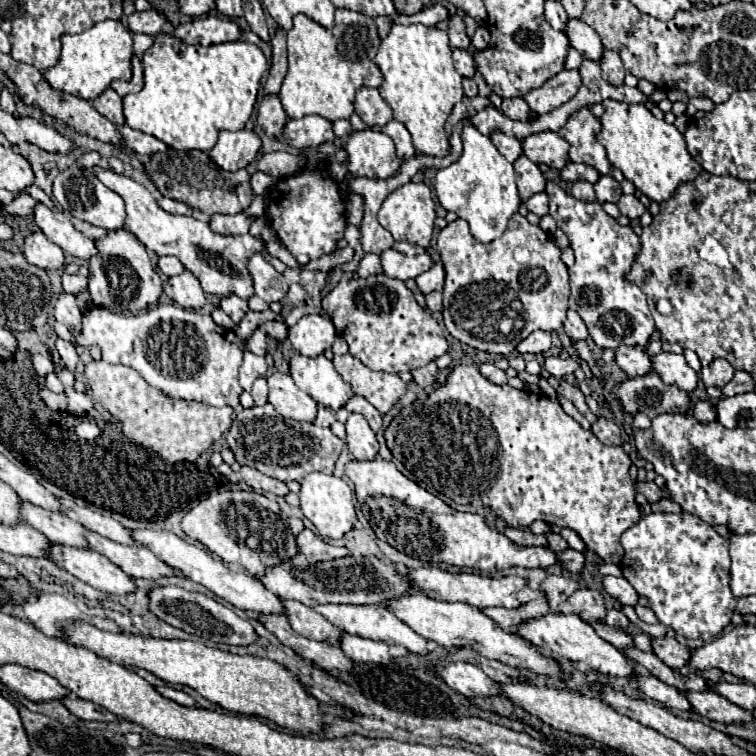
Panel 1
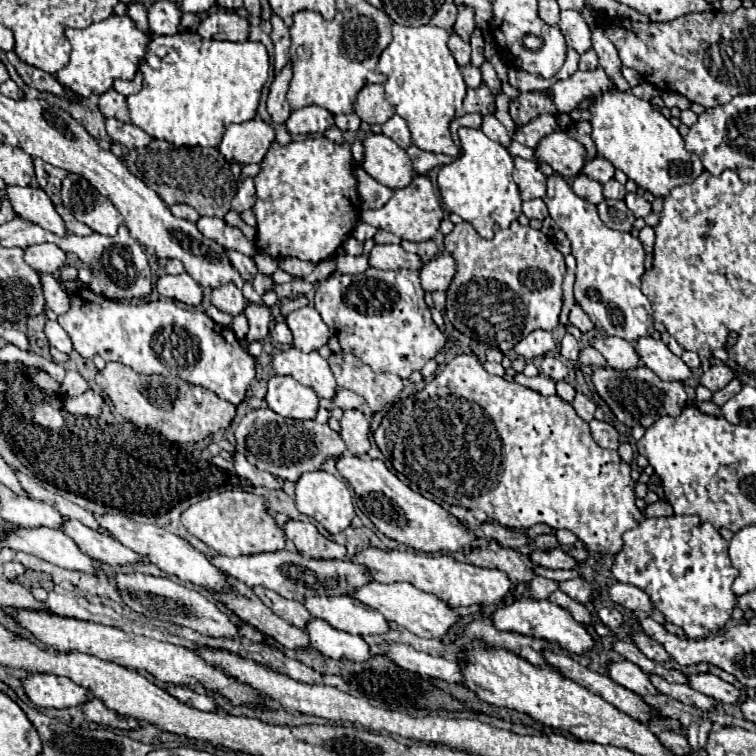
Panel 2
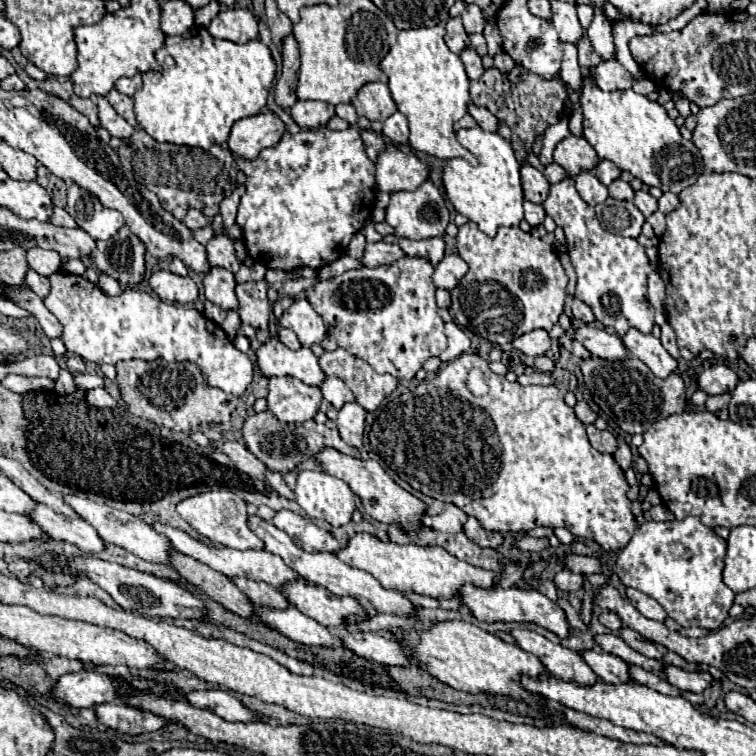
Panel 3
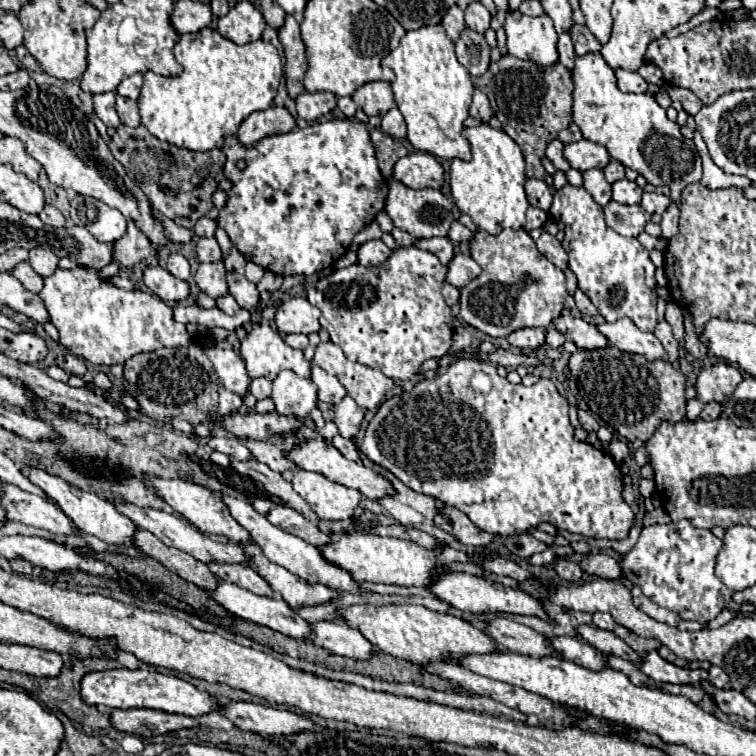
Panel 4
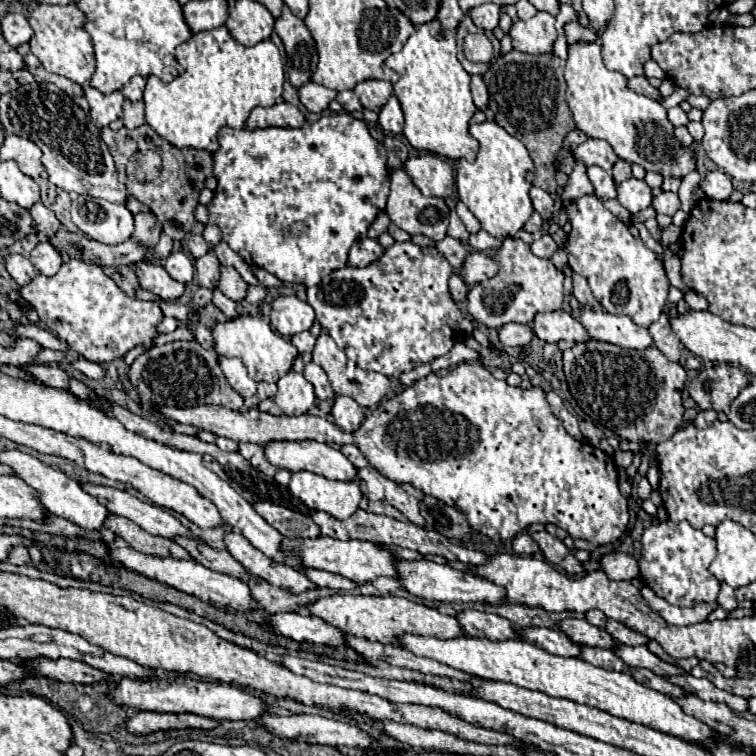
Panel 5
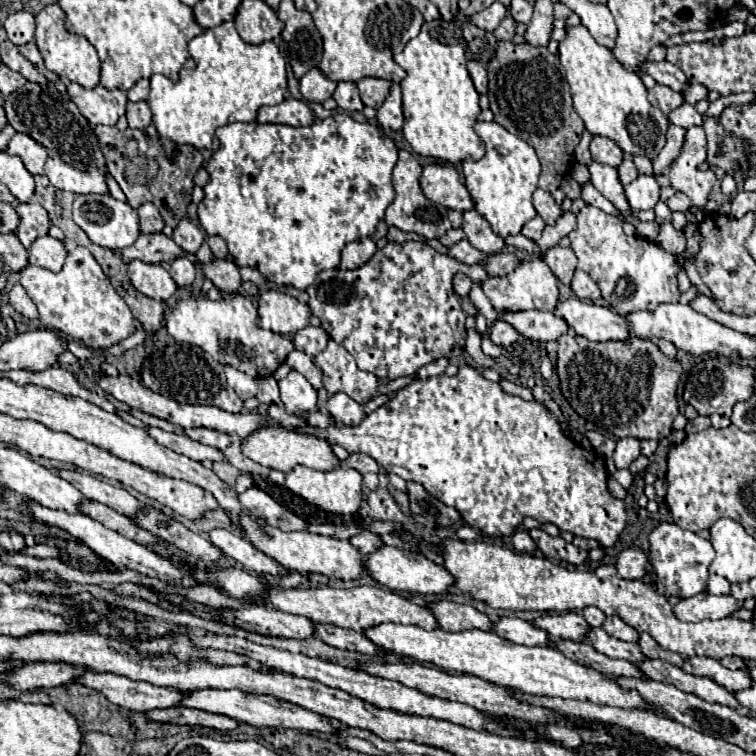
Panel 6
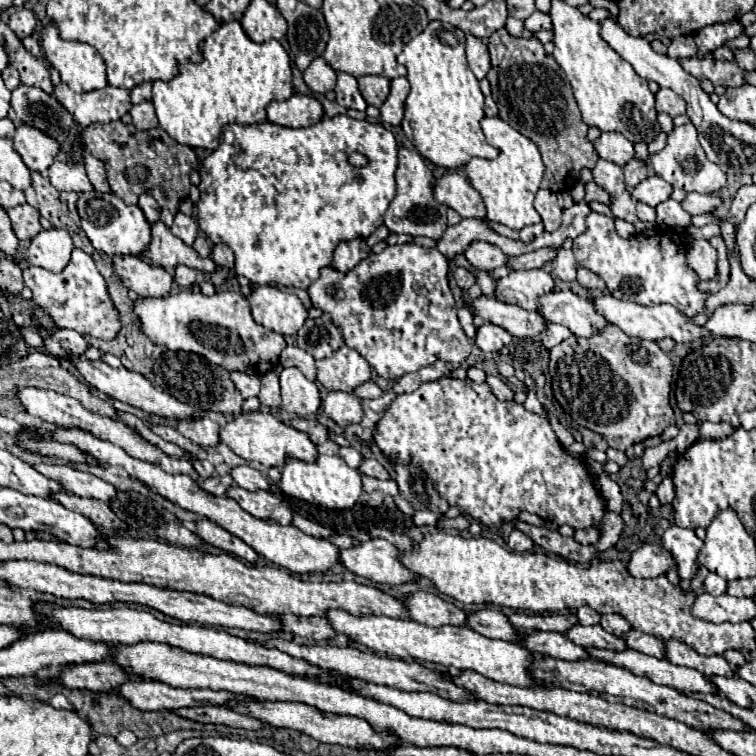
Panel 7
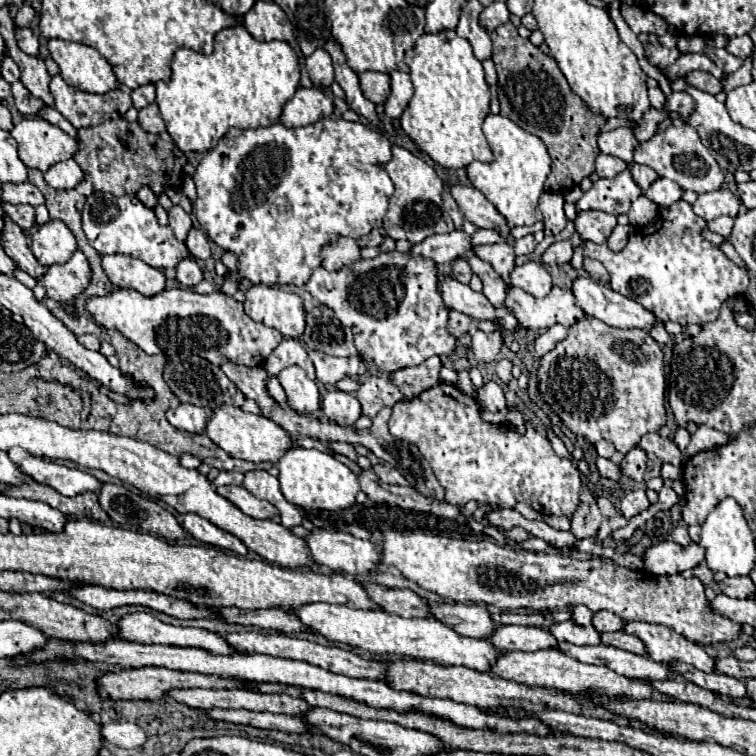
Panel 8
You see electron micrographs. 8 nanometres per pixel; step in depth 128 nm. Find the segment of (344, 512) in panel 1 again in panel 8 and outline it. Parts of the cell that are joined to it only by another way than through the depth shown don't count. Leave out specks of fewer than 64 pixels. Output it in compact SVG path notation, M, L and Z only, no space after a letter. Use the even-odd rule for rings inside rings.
M290 448L280 460L278 460L278 480L280 490L284 498L302 508L302 510L342 510L354 504L354 498L358 494L358 478L352 474L352 470L332 458L330 454L324 454L320 450L306 450L306 448Z

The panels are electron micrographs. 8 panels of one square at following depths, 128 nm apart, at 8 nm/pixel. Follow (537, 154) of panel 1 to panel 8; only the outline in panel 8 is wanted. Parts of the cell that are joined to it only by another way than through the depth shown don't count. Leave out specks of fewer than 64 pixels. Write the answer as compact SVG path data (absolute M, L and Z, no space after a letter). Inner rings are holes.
M616 128L610 132L602 132L598 136L598 146L604 154L612 154L616 158L622 158L626 164L632 164L632 154L636 150L636 144L640 144L636 140L636 136L632 134L632 130L626 128Z

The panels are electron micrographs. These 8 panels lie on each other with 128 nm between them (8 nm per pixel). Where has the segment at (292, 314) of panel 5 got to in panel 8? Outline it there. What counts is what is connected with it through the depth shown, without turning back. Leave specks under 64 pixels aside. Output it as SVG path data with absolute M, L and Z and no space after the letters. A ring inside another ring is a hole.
M256 284L246 290L244 310L254 322L276 328L284 338L304 334L304 306L294 292L284 292L274 286Z

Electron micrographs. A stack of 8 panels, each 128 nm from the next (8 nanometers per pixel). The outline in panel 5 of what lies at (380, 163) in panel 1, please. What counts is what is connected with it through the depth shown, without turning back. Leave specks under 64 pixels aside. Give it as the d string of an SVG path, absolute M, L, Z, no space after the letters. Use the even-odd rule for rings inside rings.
M426 154L426 156L410 158L404 166L406 166L406 172L410 174L412 182L424 196L448 200L456 192L454 168L448 162L444 162L432 154Z

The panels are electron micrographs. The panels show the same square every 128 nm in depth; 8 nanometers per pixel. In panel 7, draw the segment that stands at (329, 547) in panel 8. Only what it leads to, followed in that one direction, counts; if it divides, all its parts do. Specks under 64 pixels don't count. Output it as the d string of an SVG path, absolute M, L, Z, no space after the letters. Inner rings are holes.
M372 538L366 542L358 542L352 548L340 550L340 562L346 570L356 576L370 578L378 584L404 584L416 578L416 574L408 572L398 562L400 550L392 546L384 538Z

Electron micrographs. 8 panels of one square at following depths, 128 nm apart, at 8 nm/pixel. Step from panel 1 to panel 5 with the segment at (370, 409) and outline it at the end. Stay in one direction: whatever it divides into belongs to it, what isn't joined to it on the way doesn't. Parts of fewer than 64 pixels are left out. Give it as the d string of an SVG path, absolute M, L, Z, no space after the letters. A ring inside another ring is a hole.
M308 362L308 364L304 366L302 374L304 374L304 378L314 386L314 390L316 390L316 398L318 398L318 400L334 398L334 392L332 392L332 388L330 388L328 376L326 376L326 372L324 372L318 364Z

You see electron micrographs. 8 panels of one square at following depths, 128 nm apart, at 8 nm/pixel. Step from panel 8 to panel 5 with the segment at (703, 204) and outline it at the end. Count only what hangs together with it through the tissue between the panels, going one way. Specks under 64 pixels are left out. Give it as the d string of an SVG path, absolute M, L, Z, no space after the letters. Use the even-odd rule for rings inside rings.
M662 192L660 196L654 196L652 206L656 208L656 212L660 214L668 214L674 216L680 210L680 198L676 192Z

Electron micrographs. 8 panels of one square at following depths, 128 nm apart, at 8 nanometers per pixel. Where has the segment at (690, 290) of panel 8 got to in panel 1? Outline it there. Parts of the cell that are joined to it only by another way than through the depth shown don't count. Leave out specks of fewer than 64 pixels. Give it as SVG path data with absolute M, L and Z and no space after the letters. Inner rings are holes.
M556 182L546 184L546 194L550 198L550 216L568 236L576 256L576 264L568 268L572 288L570 308L582 316L592 340L600 348L616 348L620 344L646 346L656 326L646 304L646 294L626 278L640 254L640 238L630 226L620 226L610 218L598 202L576 200Z

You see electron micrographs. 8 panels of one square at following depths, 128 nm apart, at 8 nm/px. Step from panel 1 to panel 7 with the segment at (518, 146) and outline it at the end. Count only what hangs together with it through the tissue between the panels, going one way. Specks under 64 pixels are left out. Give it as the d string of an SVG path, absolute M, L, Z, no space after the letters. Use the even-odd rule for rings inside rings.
M468 34L466 36L466 56L468 56L470 70L476 74L478 80L482 80L490 70L490 52L488 52L486 42Z

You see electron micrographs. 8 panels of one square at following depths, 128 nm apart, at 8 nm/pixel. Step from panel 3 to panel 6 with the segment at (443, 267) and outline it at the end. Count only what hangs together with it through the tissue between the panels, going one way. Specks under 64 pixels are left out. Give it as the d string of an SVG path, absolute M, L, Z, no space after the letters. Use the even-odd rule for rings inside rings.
M500 252L500 254L492 254L488 258L488 262L484 264L490 276L506 276L510 274L522 260L516 254L508 254L508 252Z

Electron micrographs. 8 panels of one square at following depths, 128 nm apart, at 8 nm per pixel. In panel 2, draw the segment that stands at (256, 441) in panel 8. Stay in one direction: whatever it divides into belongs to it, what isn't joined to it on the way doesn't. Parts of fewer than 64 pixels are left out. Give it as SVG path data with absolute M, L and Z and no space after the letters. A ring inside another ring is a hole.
M342 454L336 458L336 470L340 476L354 488L356 492L356 506L372 520L372 524L386 534L388 538L406 544L420 552L456 552L456 550L470 550L474 534L454 516L450 516L442 506L436 502L416 494L404 482L394 476L382 460L358 458L350 454Z

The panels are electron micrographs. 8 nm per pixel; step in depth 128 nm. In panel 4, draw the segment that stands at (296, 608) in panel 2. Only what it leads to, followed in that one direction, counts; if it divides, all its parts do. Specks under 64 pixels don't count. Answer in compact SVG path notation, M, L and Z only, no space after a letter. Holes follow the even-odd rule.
M208 564L210 572L216 574L220 580L228 580L240 588L246 588L258 596L272 596L272 588L264 578L258 576L258 572L250 564Z

